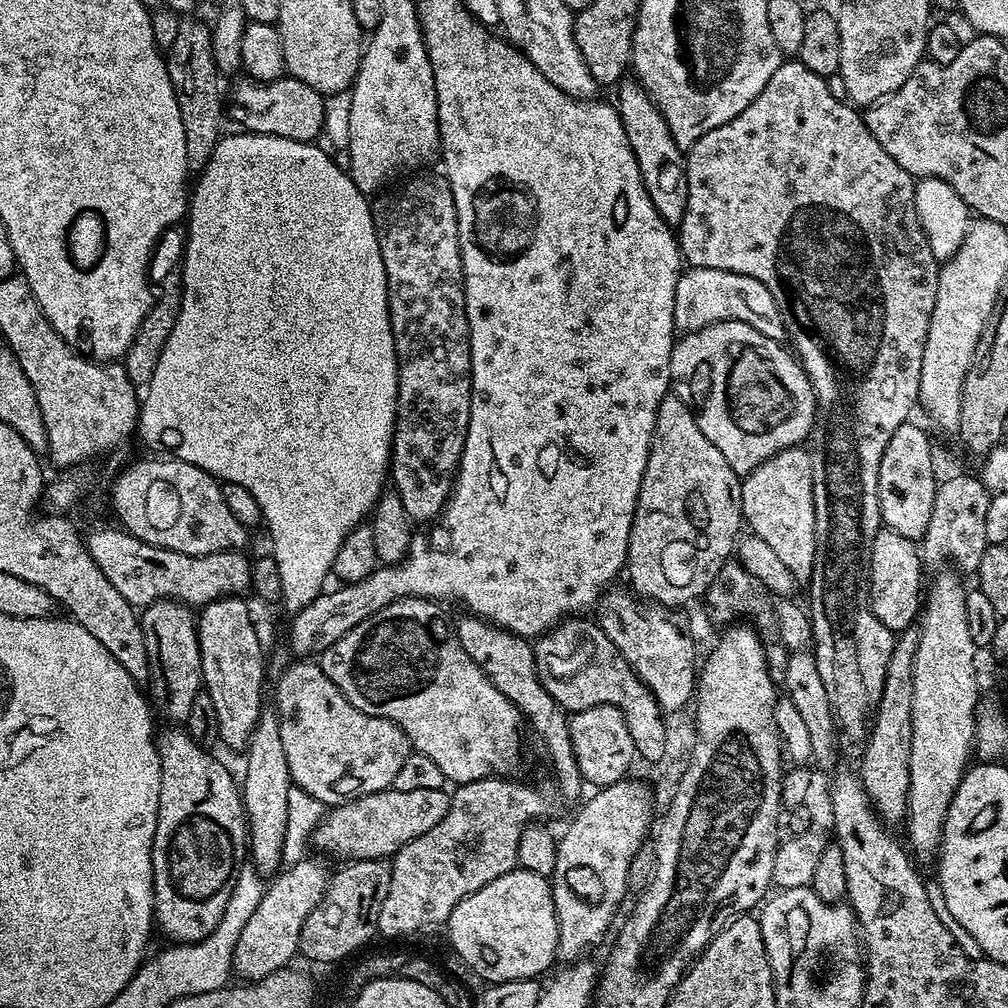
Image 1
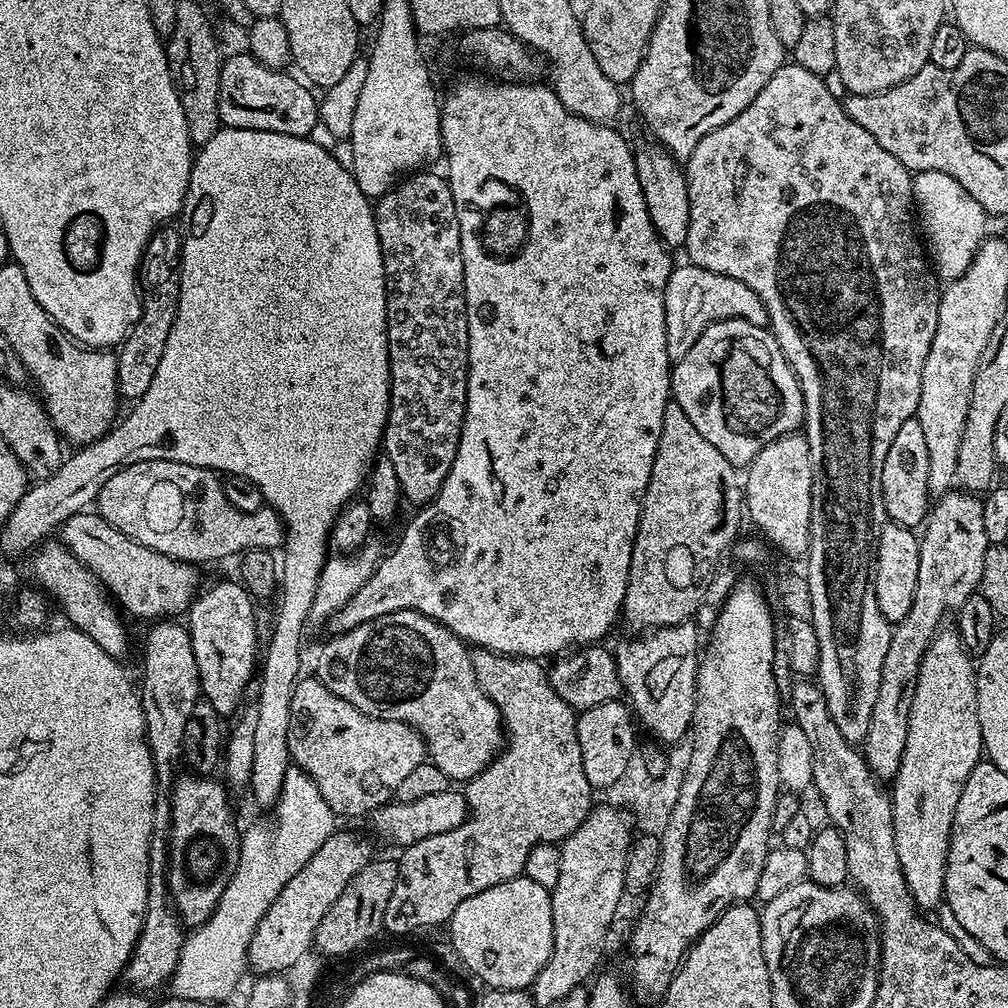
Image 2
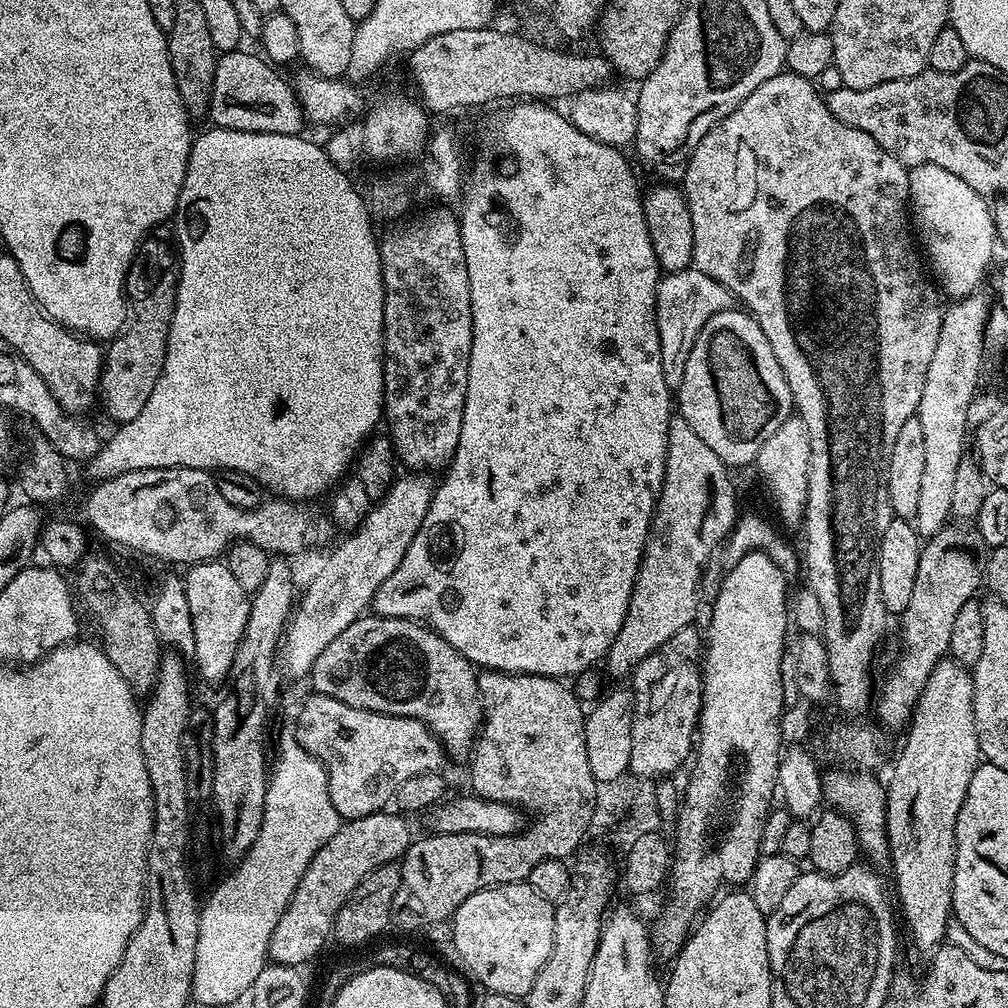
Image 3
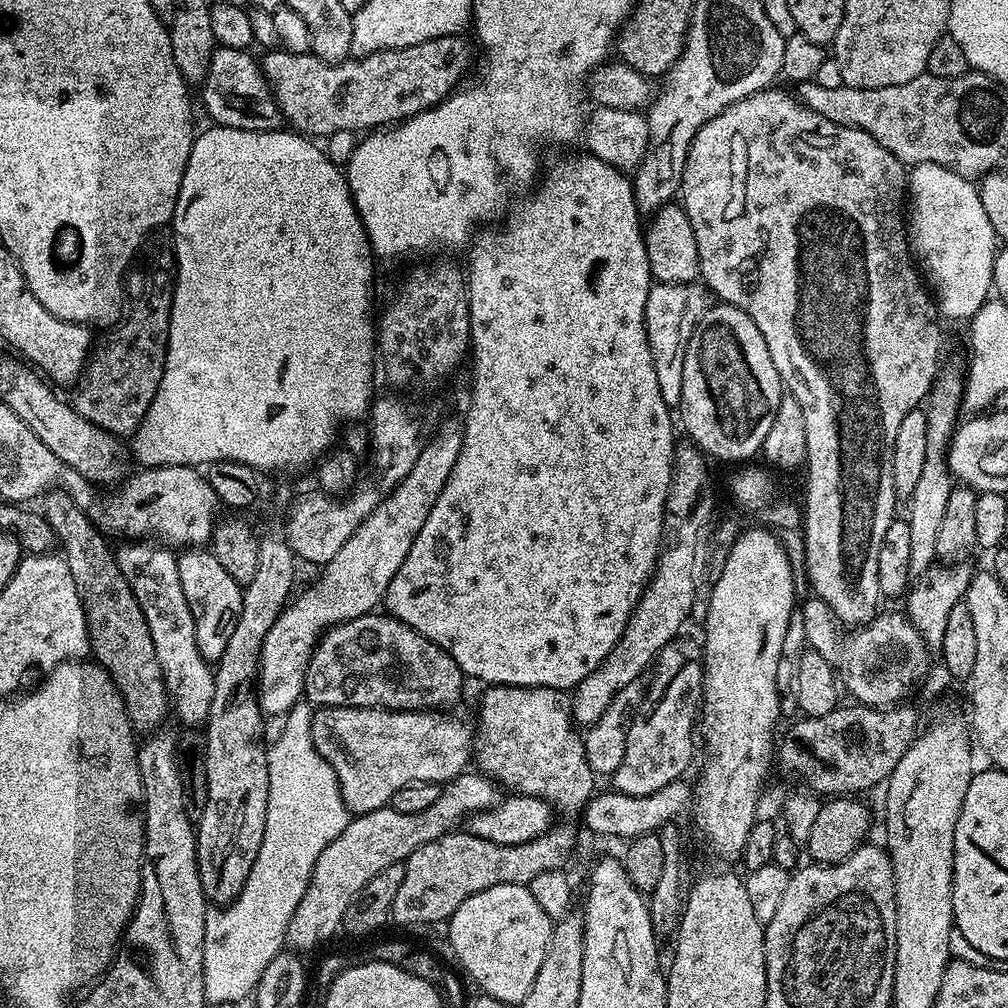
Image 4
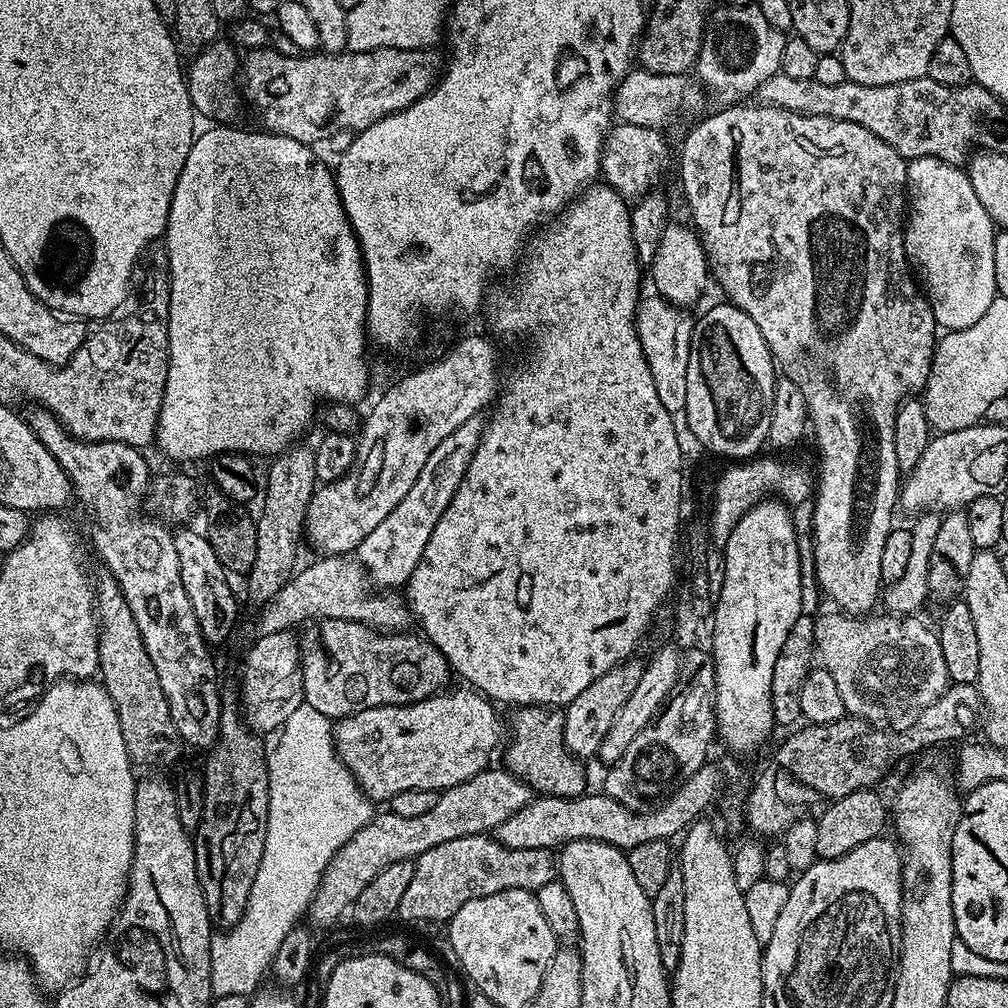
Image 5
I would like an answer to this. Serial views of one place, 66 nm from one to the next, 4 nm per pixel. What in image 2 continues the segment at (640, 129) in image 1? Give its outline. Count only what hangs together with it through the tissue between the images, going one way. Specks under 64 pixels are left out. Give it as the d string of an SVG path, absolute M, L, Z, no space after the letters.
M648 138L640 145L638 143L635 145L634 155L638 182L646 198L646 210L650 214L650 222L658 238L667 244L669 249L683 249L686 234L690 234L690 190L681 161L674 159L669 152Z

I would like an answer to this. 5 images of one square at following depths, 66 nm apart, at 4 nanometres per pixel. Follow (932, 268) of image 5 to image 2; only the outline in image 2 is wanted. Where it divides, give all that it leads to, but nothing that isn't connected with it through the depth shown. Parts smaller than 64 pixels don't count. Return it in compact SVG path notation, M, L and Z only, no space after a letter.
M918 172L912 178L914 212L918 217L918 228L926 241L926 252L939 279L951 282L966 274L974 254L986 239L984 227L990 223L982 206L950 178L941 172Z

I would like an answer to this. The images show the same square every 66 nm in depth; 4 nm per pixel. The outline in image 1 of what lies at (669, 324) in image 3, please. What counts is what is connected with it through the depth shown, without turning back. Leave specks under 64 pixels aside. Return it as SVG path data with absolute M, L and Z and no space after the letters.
M709 268L681 271L678 290L674 290L674 326L677 333L697 332L727 320L746 322L754 326L758 334L766 334L766 338L771 340L783 341L786 336L778 302L774 302L774 294L770 294L770 290L766 290L758 278L750 278L750 274L734 274L730 270Z

